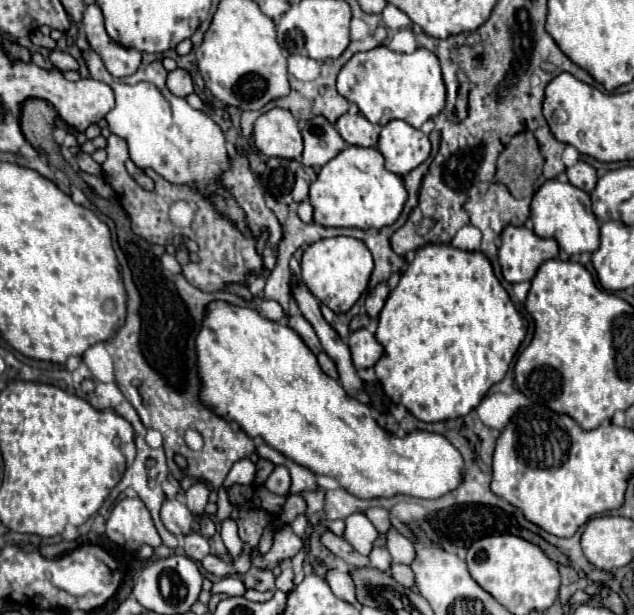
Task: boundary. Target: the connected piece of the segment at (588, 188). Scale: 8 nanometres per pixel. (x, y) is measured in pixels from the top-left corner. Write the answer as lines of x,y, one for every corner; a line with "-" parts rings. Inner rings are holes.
579,160
575,166
567,168
565,174
567,174
567,178
569,178
569,182
573,186
577,186
577,188
581,188
585,192
593,192
595,184
597,184
597,172
595,172
595,168
589,166
583,160

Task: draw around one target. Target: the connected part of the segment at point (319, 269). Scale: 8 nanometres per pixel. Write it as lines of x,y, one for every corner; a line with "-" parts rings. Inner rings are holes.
337,236
311,244
303,252
301,270
303,270
301,280
311,290
311,294
321,304
329,306
335,314
343,314
357,302
361,292
367,288
373,270
373,258
369,248
361,240
349,236

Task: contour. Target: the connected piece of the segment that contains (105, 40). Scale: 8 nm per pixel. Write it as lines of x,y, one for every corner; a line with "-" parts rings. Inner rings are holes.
97,4
87,6
87,10
83,14
83,30
87,34
89,46
103,58
105,68
115,78
131,76
137,72
137,68
141,64
141,52
137,52
135,48
125,48
109,38
109,34
105,32
105,26
103,26
101,8

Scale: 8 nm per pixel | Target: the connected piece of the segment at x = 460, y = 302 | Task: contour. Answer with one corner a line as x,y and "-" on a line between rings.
429,244
425,248
419,248
415,252
415,258
413,262
407,266
407,270
403,272
399,284
395,290
391,290
381,314
379,314
379,326
377,326
377,332
375,332
375,338
377,342
383,346
383,356
377,360
375,364
375,376
377,380
381,382
385,394
395,402
395,404
403,404
415,418
423,420
423,422
441,422
441,420
451,420
451,418
457,418
457,416
465,416
469,414
481,400
483,396
487,394
487,390
501,382
519,344
523,342
527,334
527,322
525,318
517,312
517,308
513,306
509,294
505,292
505,288
499,284
499,280
495,278
493,274
493,268
491,268
491,262
485,258
485,254
481,252
465,252
465,250
459,250
459,248
453,248
449,244

